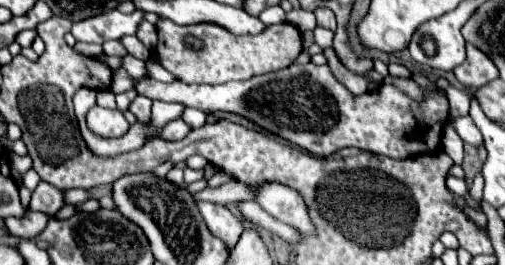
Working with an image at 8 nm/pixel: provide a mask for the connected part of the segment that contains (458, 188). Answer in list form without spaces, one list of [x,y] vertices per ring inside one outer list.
[[[449,176],[449,178],[447,178],[447,188],[449,188],[453,194],[461,196],[461,198],[463,198],[467,204],[471,204],[473,208],[481,208],[479,204],[473,204],[473,202],[471,202],[471,198],[469,198],[469,188],[467,188],[465,180],[459,180],[459,178],[453,178],[453,176]]]

